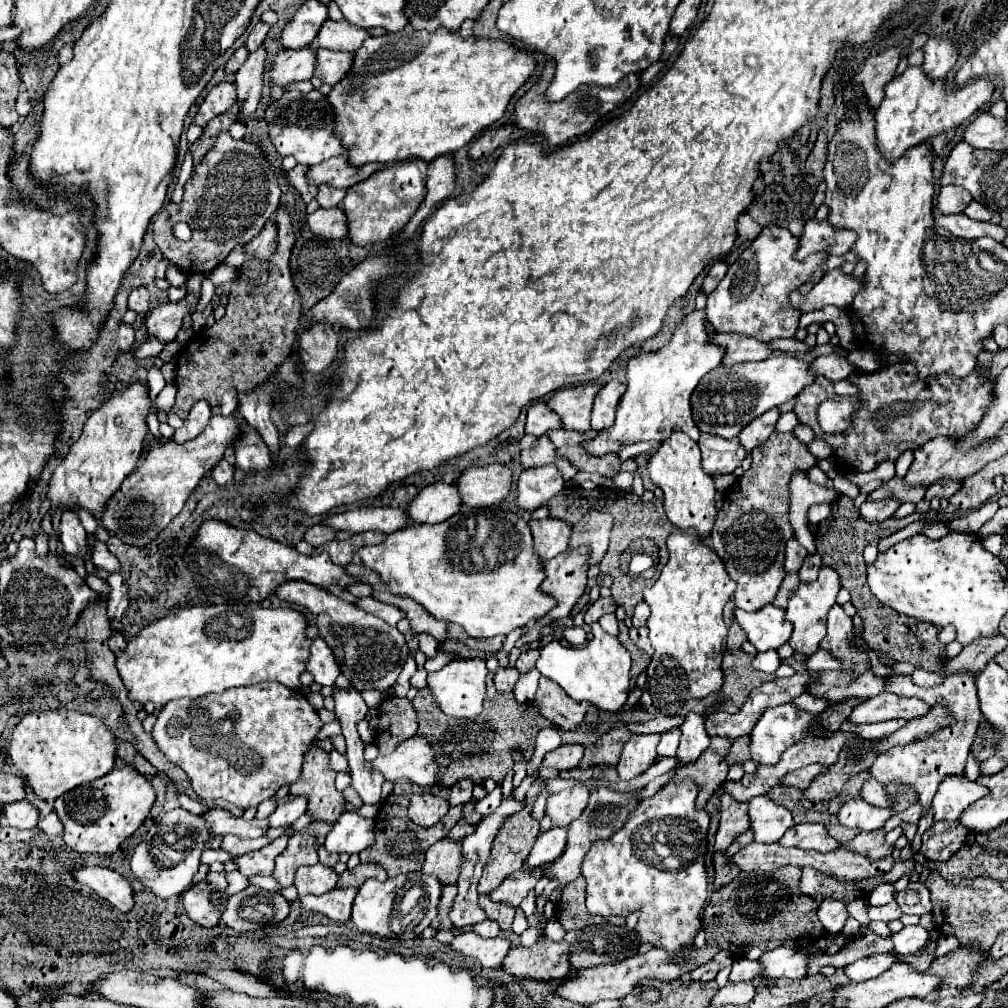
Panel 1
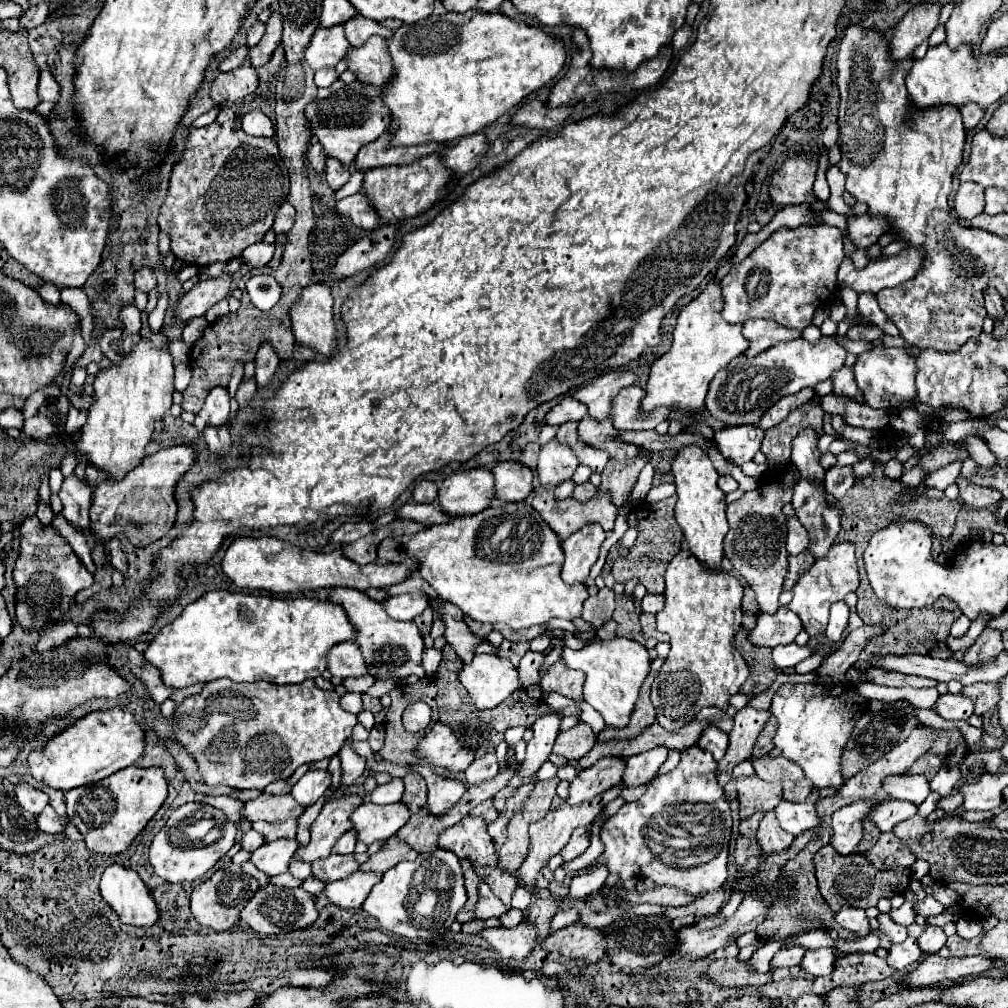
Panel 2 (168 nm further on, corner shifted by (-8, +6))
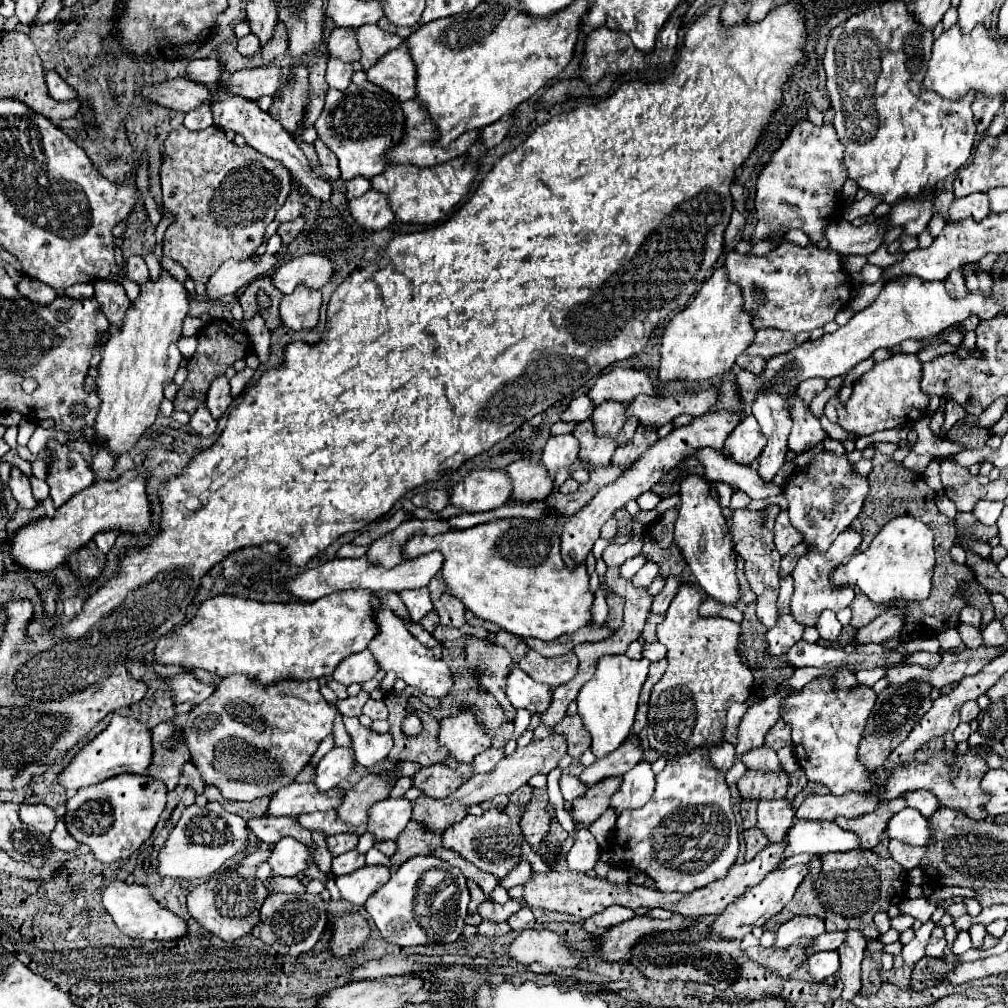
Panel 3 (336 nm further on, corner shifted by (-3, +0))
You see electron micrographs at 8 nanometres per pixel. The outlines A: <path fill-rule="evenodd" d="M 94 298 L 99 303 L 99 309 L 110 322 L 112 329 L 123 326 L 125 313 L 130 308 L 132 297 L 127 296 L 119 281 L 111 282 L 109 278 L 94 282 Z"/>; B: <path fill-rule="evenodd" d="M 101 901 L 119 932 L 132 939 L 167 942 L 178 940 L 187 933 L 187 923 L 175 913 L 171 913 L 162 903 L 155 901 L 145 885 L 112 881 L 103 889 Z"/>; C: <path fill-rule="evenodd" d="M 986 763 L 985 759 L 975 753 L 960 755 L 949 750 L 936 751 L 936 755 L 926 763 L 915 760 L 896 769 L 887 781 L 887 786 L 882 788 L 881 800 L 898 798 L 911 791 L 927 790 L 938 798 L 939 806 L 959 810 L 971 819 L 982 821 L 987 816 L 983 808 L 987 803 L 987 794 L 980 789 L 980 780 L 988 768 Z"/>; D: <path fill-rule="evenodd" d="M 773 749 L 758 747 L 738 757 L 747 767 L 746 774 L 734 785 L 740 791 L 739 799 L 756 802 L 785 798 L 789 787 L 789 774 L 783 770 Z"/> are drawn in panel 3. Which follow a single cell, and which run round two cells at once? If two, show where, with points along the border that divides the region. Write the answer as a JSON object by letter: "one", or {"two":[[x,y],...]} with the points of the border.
{"A":"one","B":"one","C":"one","D":{"two":[[747,769],[750,768],[754,771],[782,770]]}}

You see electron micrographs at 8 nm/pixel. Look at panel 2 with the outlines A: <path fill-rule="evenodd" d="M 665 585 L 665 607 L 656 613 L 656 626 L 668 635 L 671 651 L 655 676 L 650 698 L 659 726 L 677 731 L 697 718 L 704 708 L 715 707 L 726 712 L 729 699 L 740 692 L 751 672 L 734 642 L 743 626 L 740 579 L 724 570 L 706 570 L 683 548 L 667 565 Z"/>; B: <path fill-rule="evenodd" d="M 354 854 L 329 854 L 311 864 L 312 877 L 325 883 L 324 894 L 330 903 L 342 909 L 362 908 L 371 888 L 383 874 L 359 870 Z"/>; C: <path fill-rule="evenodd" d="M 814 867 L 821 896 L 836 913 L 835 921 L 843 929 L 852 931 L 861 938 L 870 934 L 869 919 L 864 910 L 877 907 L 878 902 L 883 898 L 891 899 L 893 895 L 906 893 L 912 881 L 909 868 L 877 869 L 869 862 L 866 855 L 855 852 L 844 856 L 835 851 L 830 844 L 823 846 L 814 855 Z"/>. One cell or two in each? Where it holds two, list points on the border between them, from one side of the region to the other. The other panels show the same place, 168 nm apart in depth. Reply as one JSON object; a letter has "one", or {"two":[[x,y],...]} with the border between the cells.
{"A":"one","B":{"two":[[358,870],[351,872],[343,878],[325,884]]},"C":{"two":[[863,910],[855,906],[844,906],[836,914]]}}

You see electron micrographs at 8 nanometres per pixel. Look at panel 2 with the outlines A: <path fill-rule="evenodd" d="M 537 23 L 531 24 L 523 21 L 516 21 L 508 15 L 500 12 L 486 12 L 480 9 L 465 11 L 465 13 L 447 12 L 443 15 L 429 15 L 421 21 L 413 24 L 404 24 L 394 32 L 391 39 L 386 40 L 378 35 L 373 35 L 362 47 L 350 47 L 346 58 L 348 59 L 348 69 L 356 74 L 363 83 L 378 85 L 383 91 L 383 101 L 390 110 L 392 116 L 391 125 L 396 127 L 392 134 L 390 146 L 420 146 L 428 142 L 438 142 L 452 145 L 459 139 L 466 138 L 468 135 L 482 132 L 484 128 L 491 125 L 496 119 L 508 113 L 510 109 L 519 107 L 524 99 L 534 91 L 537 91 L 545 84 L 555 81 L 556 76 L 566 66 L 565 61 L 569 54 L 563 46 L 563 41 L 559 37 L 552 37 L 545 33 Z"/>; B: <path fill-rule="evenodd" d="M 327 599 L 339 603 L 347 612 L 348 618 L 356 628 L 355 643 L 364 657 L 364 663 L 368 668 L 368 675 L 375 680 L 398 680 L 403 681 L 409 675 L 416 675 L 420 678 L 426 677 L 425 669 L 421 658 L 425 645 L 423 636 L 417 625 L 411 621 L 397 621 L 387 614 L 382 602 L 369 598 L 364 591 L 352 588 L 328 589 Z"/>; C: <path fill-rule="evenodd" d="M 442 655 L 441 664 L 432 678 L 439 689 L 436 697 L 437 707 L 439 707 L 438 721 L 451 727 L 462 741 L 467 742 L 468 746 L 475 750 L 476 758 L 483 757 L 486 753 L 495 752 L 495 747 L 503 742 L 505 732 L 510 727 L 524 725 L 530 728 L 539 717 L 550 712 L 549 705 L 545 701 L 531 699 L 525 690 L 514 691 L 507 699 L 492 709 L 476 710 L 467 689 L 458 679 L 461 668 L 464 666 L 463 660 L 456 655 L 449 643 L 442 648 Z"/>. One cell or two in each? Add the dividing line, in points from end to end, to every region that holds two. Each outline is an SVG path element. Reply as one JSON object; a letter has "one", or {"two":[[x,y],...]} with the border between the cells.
{"A":{"two":[[387,40],[387,50],[390,53],[393,72],[389,82],[382,88]]},"B":"one","C":"one"}

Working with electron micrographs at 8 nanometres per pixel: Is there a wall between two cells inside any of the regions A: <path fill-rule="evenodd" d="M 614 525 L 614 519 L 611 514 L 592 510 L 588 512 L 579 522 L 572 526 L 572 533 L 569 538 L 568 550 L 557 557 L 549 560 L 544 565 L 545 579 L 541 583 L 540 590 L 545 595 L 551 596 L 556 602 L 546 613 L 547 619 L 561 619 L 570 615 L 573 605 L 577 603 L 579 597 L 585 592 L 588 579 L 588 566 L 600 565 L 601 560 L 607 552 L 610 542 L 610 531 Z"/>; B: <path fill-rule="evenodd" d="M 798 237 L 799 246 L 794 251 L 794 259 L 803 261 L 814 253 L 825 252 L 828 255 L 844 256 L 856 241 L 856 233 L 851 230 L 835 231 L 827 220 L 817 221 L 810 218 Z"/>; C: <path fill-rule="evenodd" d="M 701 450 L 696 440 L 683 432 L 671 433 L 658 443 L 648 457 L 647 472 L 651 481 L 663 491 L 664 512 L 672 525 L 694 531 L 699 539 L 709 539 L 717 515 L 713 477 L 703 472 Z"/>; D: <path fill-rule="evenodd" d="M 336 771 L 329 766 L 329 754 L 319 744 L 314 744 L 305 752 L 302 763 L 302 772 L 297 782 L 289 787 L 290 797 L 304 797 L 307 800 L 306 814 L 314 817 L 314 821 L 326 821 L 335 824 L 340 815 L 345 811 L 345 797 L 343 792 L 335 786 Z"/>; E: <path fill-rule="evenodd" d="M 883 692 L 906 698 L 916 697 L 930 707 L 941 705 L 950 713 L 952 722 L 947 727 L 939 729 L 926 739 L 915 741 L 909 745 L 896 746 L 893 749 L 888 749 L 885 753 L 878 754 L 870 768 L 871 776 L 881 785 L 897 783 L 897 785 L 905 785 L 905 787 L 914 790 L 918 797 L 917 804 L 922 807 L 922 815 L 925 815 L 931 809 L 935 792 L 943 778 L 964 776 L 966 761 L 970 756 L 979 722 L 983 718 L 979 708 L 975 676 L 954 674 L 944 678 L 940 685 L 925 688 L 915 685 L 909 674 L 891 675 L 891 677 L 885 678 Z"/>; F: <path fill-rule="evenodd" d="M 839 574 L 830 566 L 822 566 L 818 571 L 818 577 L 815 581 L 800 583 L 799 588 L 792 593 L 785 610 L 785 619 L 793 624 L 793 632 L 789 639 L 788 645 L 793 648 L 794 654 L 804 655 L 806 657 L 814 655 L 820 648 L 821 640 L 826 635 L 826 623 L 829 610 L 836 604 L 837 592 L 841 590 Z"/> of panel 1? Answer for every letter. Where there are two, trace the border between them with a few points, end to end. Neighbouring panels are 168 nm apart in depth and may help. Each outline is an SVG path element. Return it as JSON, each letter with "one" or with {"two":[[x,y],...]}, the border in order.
{"A":{"two":[[568,550],[579,545],[585,545],[587,547],[588,565]]},"B":"one","C":"one","D":"one","E":"one","F":"one"}

